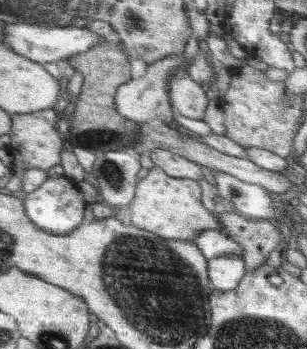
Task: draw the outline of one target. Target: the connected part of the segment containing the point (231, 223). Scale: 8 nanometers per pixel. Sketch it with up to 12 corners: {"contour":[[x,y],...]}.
{"contour":[[228,209],[221,232],[243,248],[245,271],[283,249],[272,221],[245,219]]}

